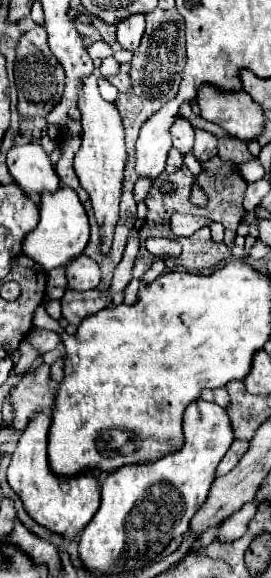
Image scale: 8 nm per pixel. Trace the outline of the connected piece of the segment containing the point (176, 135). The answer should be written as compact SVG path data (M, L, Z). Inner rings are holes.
M177 120L175 126L171 128L173 134L173 146L181 154L189 154L193 150L193 140L195 140L195 128L187 120Z

